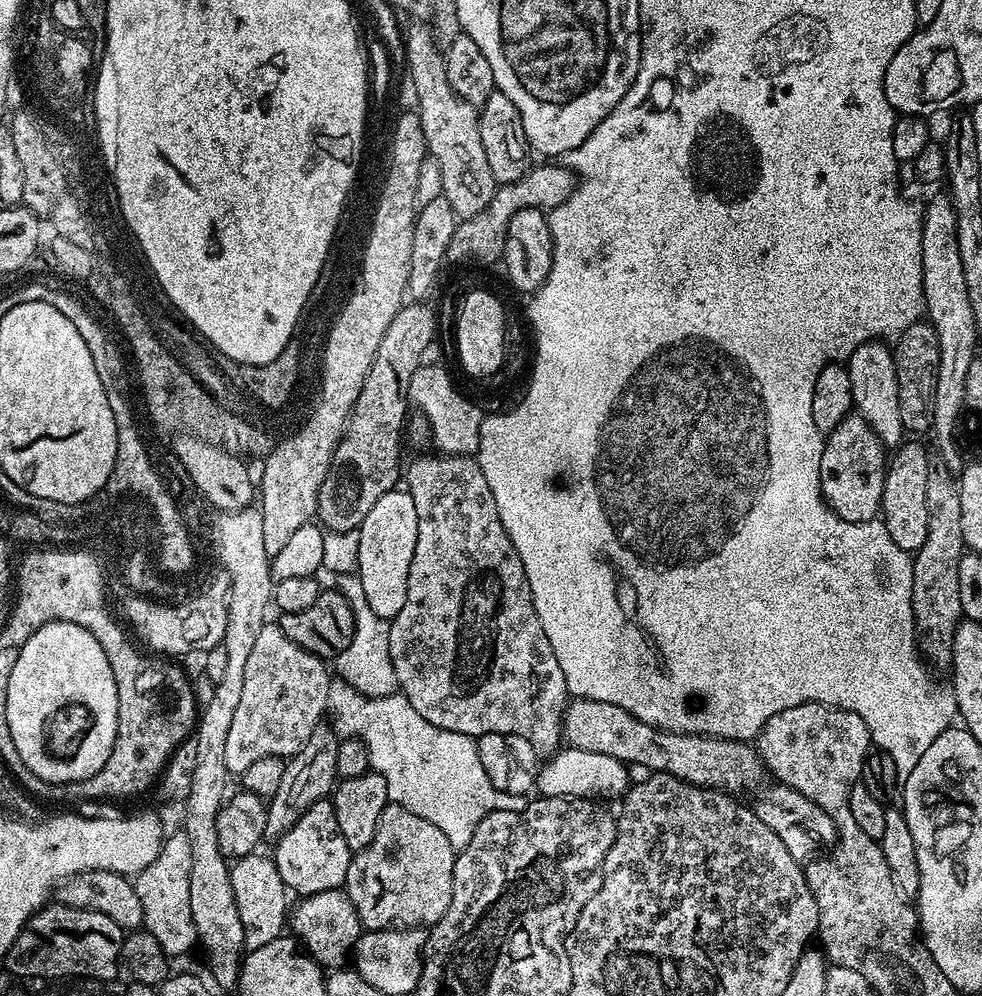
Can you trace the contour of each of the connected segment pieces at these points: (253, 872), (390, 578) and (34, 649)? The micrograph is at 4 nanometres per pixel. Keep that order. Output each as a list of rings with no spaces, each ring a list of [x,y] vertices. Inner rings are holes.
[[[255,852],[237,857],[229,867],[235,906],[242,919],[243,940],[247,951],[266,946],[274,938],[283,935],[288,922],[288,889],[282,882],[275,861],[269,855],[266,857],[261,854]]]
[[[406,490],[382,494],[360,523],[359,532],[356,572],[366,592],[366,601],[379,618],[391,622],[406,603],[406,582],[410,562],[414,562],[414,542],[418,542],[418,510],[414,510],[414,498]]]
[[[51,620],[36,630],[36,633],[20,647],[18,662],[10,670],[10,690],[6,690],[6,722],[10,726],[10,738],[14,738],[14,747],[18,750],[18,758],[26,762],[26,766],[38,778],[42,778],[51,784],[65,784],[66,782],[78,782],[98,774],[102,766],[106,766],[106,758],[110,758],[114,738],[118,730],[118,686],[114,686],[114,670],[110,670],[110,662],[106,662],[106,650],[98,646],[98,638],[90,634],[80,624],[71,624],[61,620]]]

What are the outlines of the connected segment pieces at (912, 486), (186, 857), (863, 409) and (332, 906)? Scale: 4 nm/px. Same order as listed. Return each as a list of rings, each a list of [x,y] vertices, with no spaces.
[[[912,438],[912,441],[910,440],[901,443],[887,461],[880,512],[886,530],[890,530],[890,538],[894,538],[894,546],[898,546],[903,552],[915,554],[925,542],[926,530],[929,529],[929,511],[926,508],[926,478],[929,477],[930,462],[928,458],[930,452],[916,441],[919,439]]]
[[[182,826],[165,837],[158,858],[133,879],[135,894],[142,903],[145,929],[154,934],[163,952],[176,958],[197,945],[196,927],[190,907],[190,871],[193,855],[190,838]]]
[[[871,340],[855,348],[848,355],[846,367],[850,374],[850,390],[855,415],[868,423],[870,430],[878,434],[885,449],[892,450],[905,439],[906,429],[902,422],[902,410],[898,407],[898,374],[896,358],[884,340]]]
[[[335,888],[334,890],[324,890],[313,896],[305,896],[299,901],[301,904],[291,909],[290,912],[290,932],[302,945],[303,951],[307,952],[313,960],[320,963],[320,967],[325,970],[340,970],[345,967],[344,959],[353,955],[355,946],[362,935],[362,925],[358,916],[358,910],[354,902],[350,900],[347,892]]]

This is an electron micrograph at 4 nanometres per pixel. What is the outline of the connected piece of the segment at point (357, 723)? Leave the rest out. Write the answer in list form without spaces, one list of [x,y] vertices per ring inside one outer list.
[[[336,678],[328,691],[327,711],[337,736],[358,739],[366,746],[371,771],[386,778],[389,801],[410,810],[410,814],[418,814],[418,818],[426,818],[426,822],[434,822],[434,826],[438,826],[438,830],[450,838],[450,846],[456,853],[470,846],[470,838],[474,838],[474,830],[482,818],[498,810],[521,812],[526,810],[530,802],[527,796],[511,796],[503,788],[490,786],[490,778],[486,778],[486,770],[482,770],[482,761],[478,759],[475,739],[461,732],[442,730],[426,722],[426,718],[422,718],[422,714],[418,714],[418,710],[414,710],[414,706],[410,706],[402,694],[364,697],[344,680]]]

